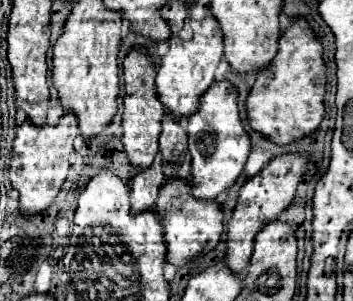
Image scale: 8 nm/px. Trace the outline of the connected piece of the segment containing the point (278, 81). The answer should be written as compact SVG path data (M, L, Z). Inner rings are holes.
M300 18L290 24L286 34L282 34L278 54L272 64L256 74L256 84L246 100L248 124L254 132L262 134L278 146L312 136L324 118L324 92L326 72L322 44L310 30L308 22Z

